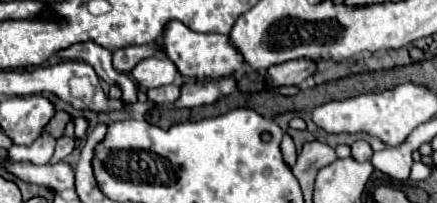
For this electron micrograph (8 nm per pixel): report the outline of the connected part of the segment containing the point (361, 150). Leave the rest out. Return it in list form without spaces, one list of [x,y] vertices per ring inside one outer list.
[[[355,141],[355,143],[351,145],[351,157],[353,157],[355,161],[369,161],[371,155],[373,155],[373,149],[369,147],[367,141]]]

